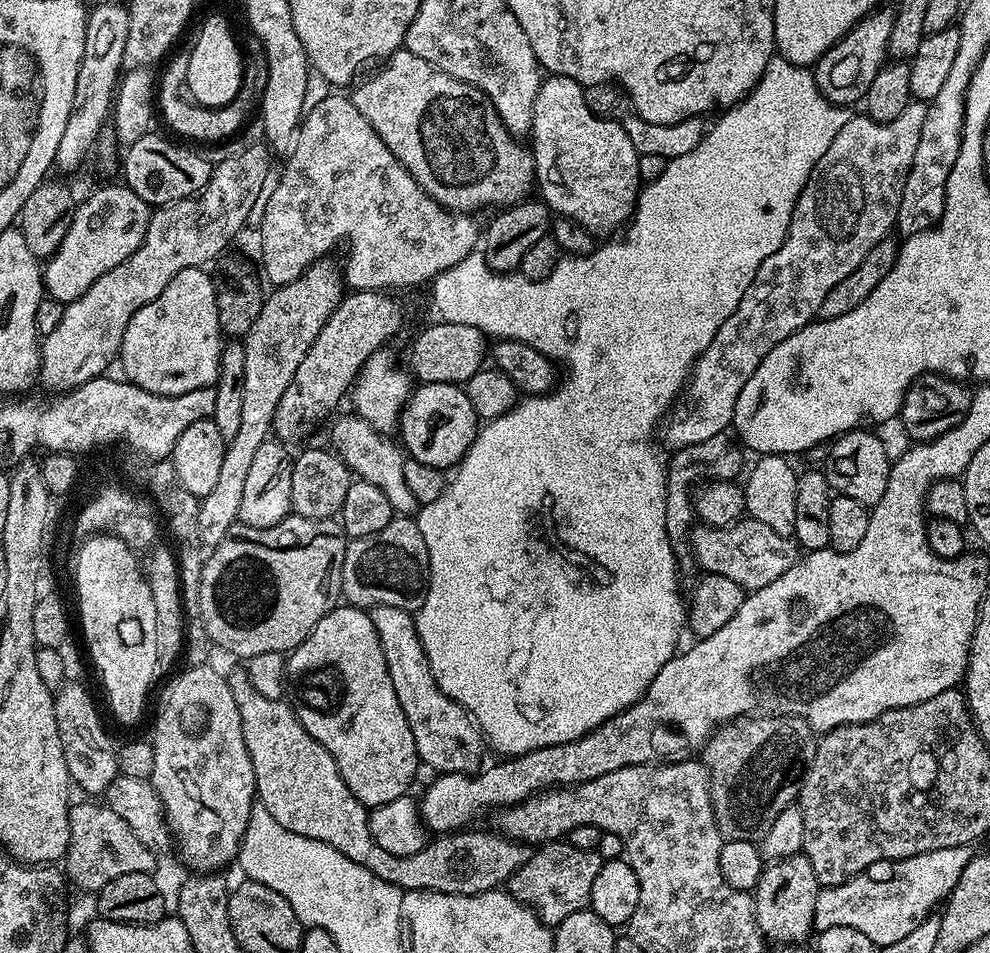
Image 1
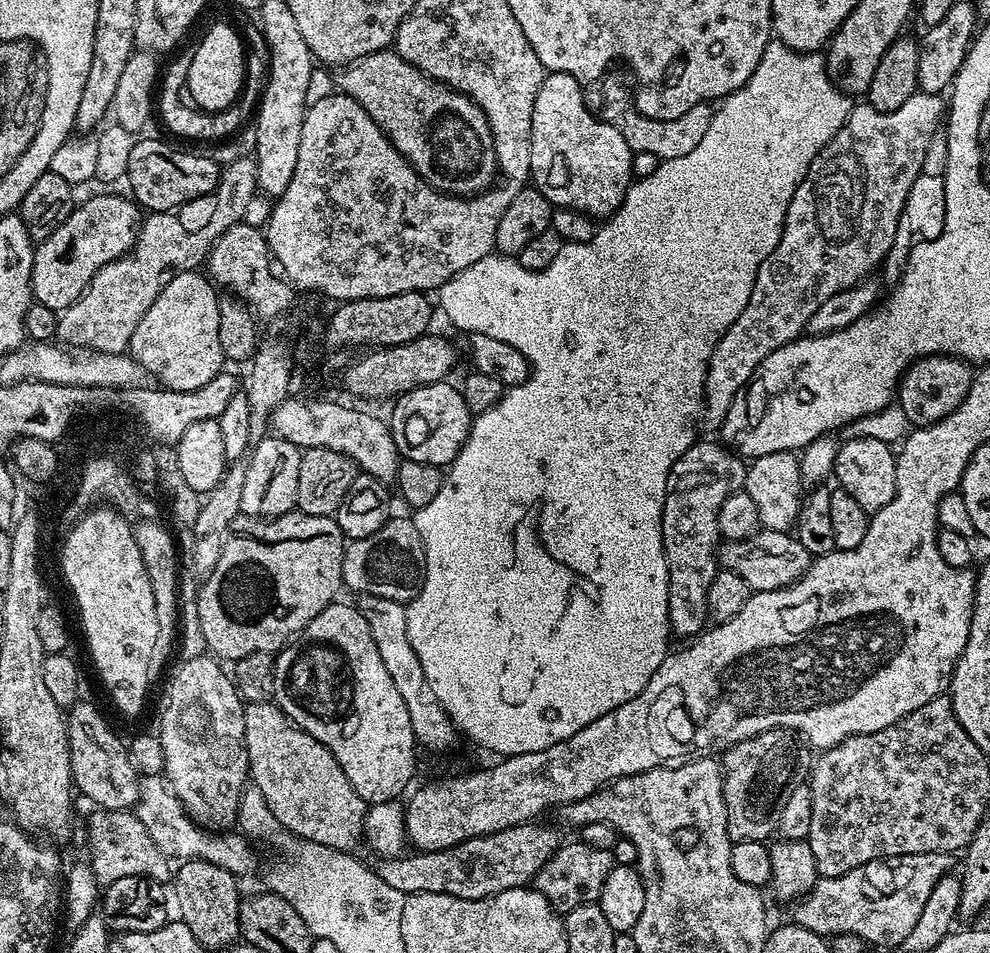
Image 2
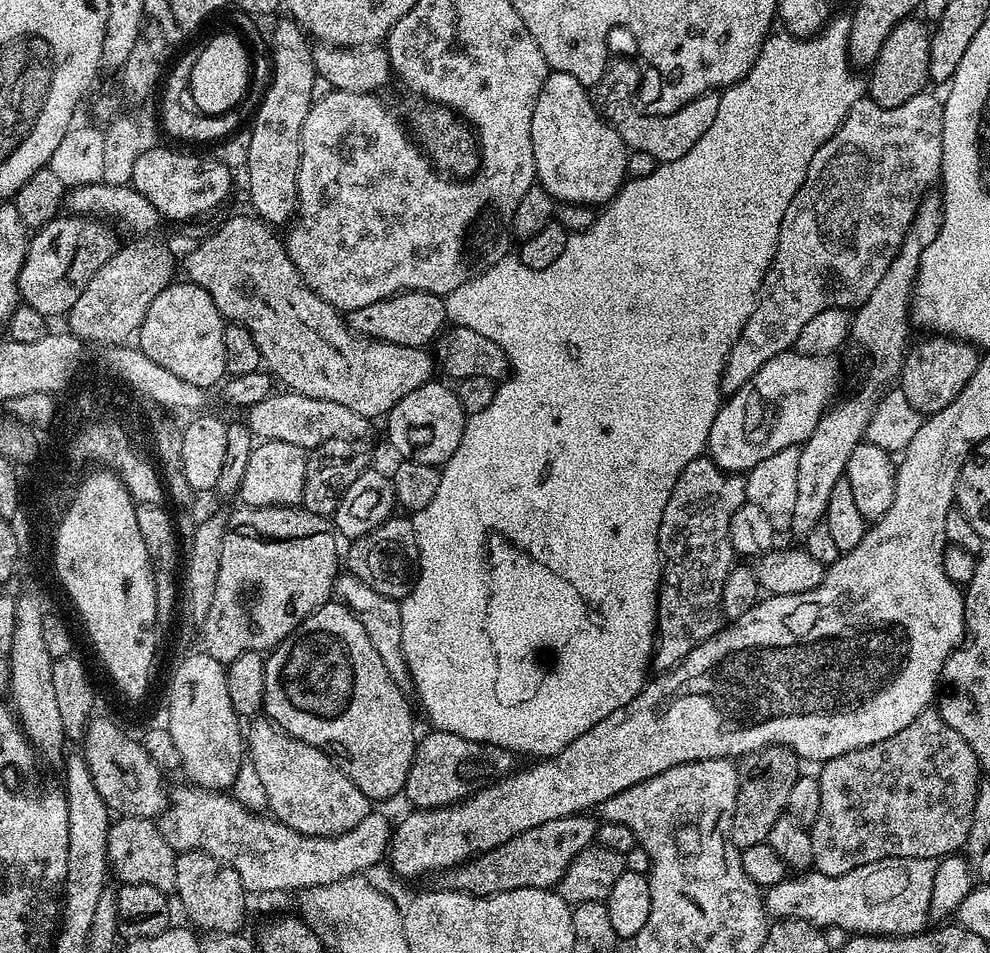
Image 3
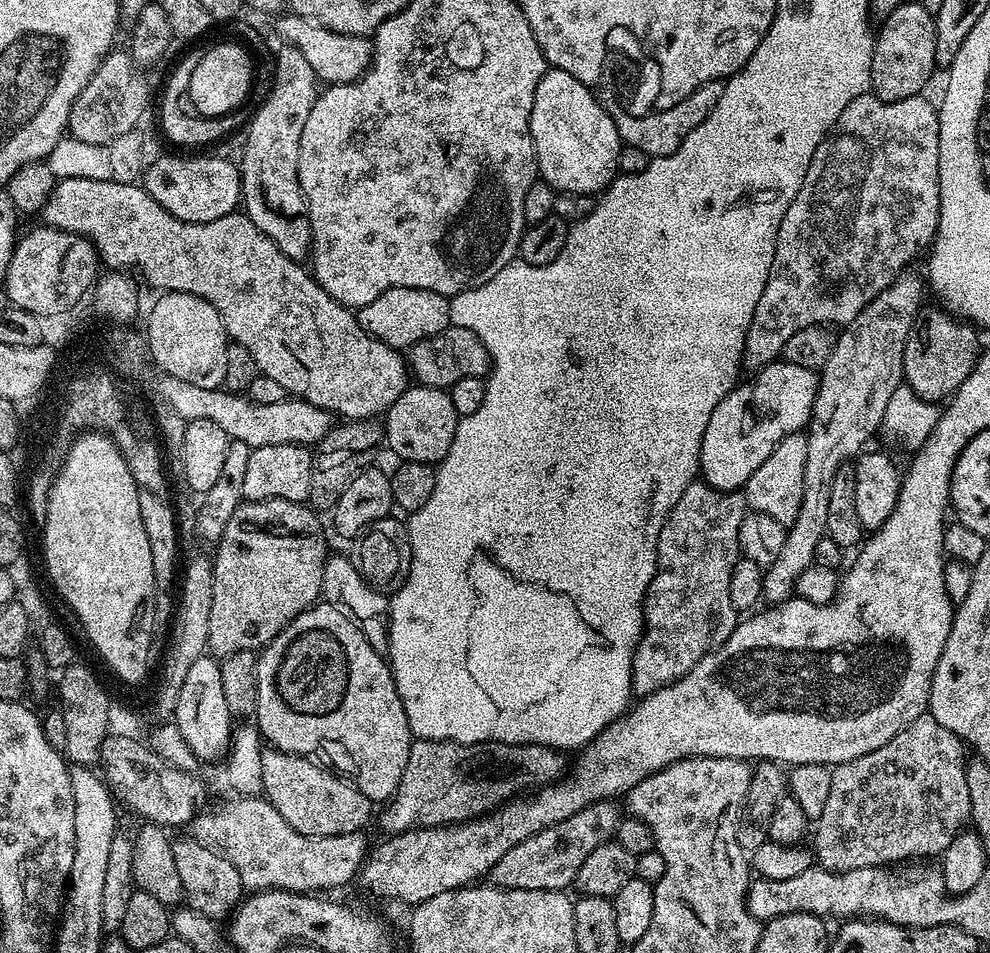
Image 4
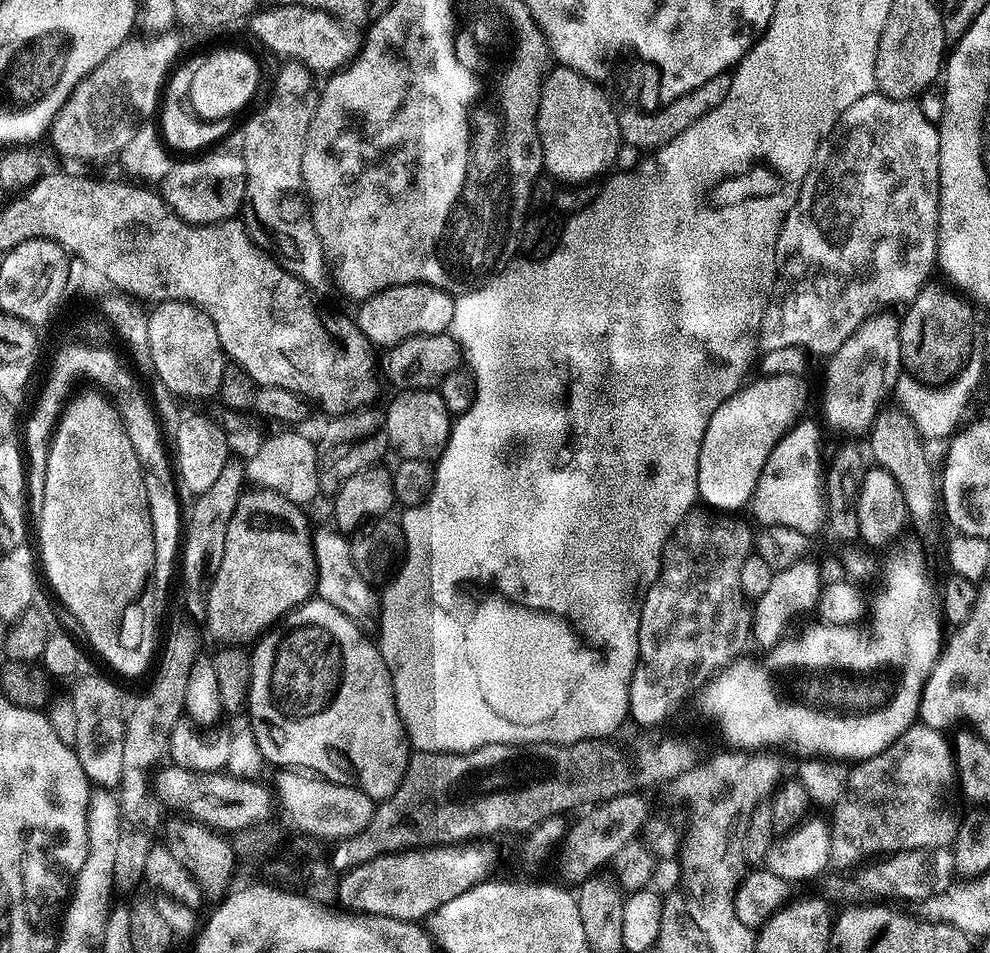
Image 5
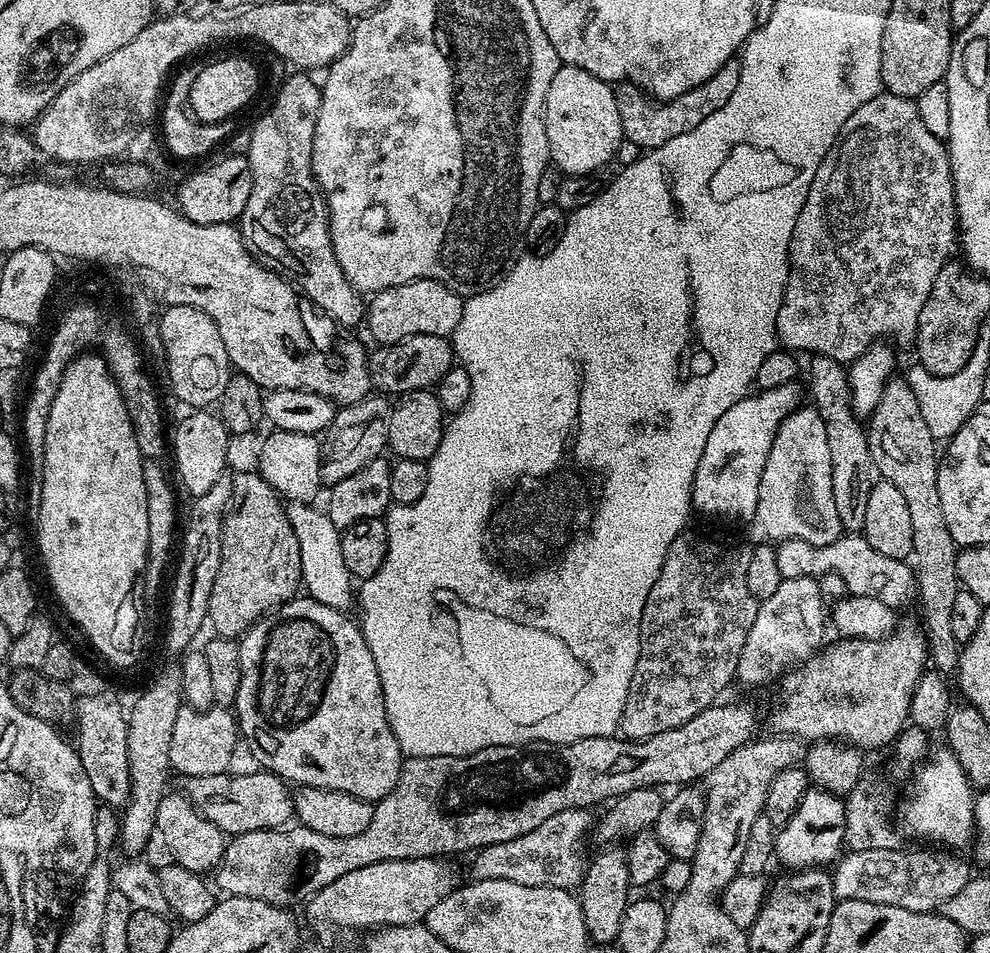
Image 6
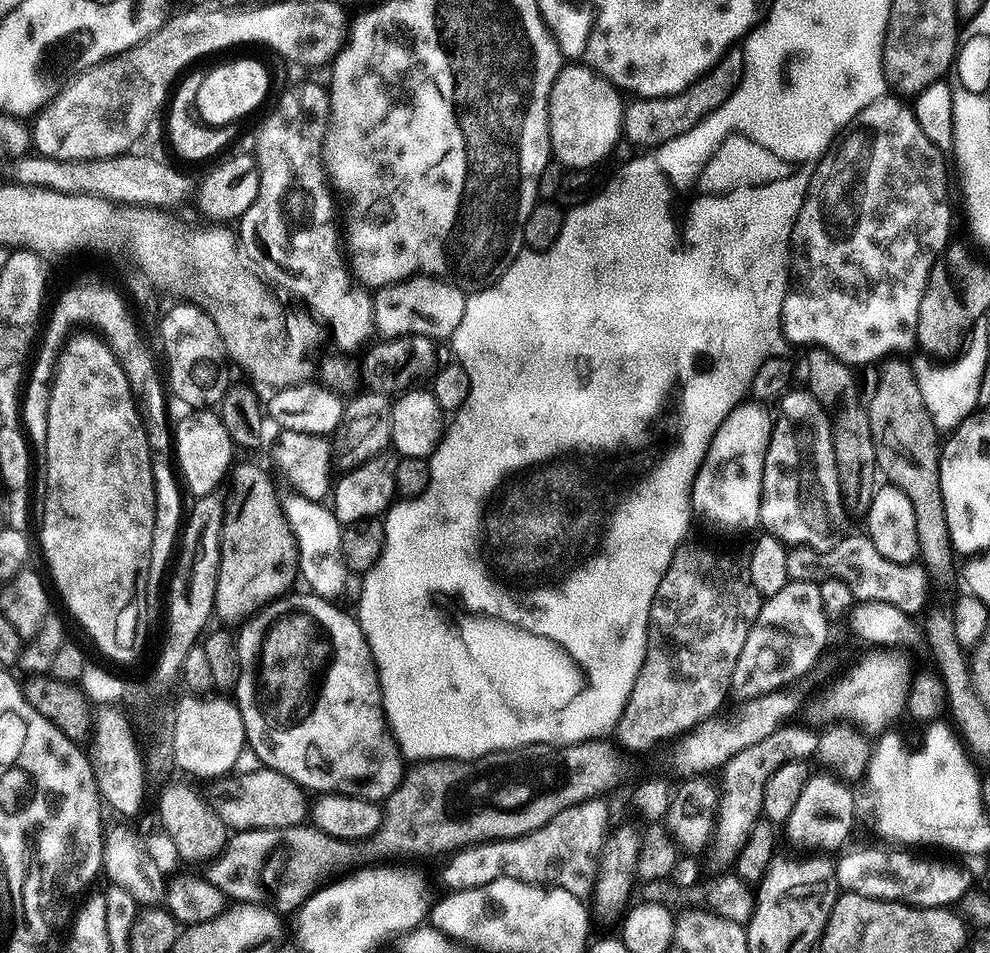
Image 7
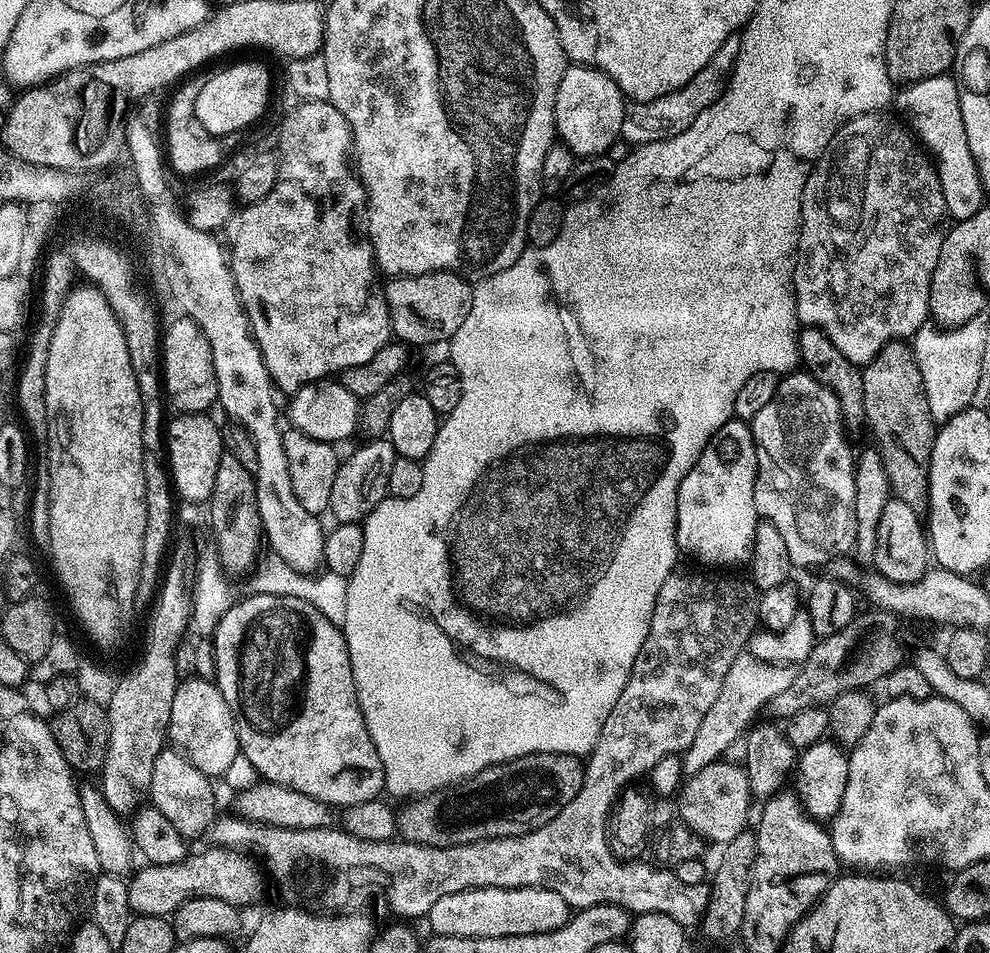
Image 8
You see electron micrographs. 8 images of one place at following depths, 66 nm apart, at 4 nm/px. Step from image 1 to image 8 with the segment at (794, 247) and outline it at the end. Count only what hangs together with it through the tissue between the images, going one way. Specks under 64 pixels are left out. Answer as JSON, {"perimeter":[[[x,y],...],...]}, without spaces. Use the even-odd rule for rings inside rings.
{"perimeter":[[[887,111],[867,112],[847,120],[830,138],[826,150],[816,160],[812,173],[802,194],[802,210],[800,211],[800,244],[796,248],[796,269],[794,270],[794,294],[796,295],[796,319],[801,325],[820,328],[850,358],[850,362],[863,366],[871,362],[891,340],[907,341],[915,336],[918,329],[929,319],[928,299],[930,298],[930,282],[934,274],[934,266],[938,266],[938,254],[942,250],[946,231],[946,202],[942,198],[940,176],[936,172],[935,163],[929,153],[918,143],[917,137],[903,123],[899,124]]]}

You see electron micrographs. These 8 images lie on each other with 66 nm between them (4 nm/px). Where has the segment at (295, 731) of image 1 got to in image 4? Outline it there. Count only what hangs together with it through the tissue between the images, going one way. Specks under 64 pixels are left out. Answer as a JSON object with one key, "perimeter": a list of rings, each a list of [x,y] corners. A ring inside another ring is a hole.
{"perimeter":[[[271,746],[263,749],[261,758],[263,795],[294,830],[311,836],[337,836],[365,827],[363,824],[374,808],[373,801],[345,777],[315,759],[279,752]],[[597,800],[595,804],[578,810],[578,814],[558,822],[558,826],[536,832],[526,838],[526,842],[518,842],[518,846],[506,850],[506,854],[494,862],[490,873],[491,887],[543,892],[567,889],[567,884],[575,881],[582,862],[586,862],[598,846],[609,843],[615,837],[622,813],[614,805],[612,800]]]}

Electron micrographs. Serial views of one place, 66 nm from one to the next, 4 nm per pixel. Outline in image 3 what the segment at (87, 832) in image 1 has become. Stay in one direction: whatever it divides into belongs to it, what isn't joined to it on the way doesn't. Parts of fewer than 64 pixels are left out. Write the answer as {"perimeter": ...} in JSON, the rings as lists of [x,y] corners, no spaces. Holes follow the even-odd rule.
{"perimeter":[[[120,816],[117,821],[108,830],[107,852],[111,875],[117,876],[120,884],[145,884],[166,894],[175,893],[174,870],[178,853],[160,833],[157,821],[143,816]]]}

